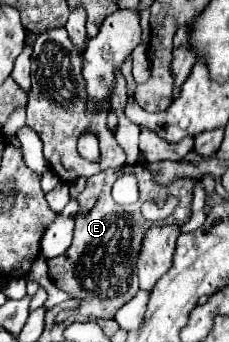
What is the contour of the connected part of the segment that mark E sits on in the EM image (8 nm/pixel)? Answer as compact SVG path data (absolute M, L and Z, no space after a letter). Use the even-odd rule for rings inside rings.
M123 164L119 168L109 168L109 170L101 170L101 172L93 174L87 180L85 190L77 196L79 212L73 218L75 220L75 236L73 236L71 248L65 254L47 260L51 282L59 290L67 292L71 298L79 300L79 308L77 308L79 314L93 316L93 318L113 318L113 314L123 304L127 304L137 292L137 276L135 276L135 266L131 264L131 260L135 260L139 242L143 242L145 232L151 226L161 226L161 224L167 226L167 224L187 222L191 216L193 188L195 188L193 180L177 180L177 182L169 184L167 188L163 188L163 194L175 196L179 200L179 204L175 206L175 210L169 218L165 218L161 222L151 222L141 216L141 204L145 200L151 200L153 196L157 196L153 192L161 192L161 186L157 186L153 182L149 168ZM123 174L133 174L137 178L137 184L139 184L139 190L143 196L141 202L131 204L131 206L121 206L111 198L111 186ZM127 226L129 226L131 238L127 238ZM103 288L111 288L111 290L105 294Z

